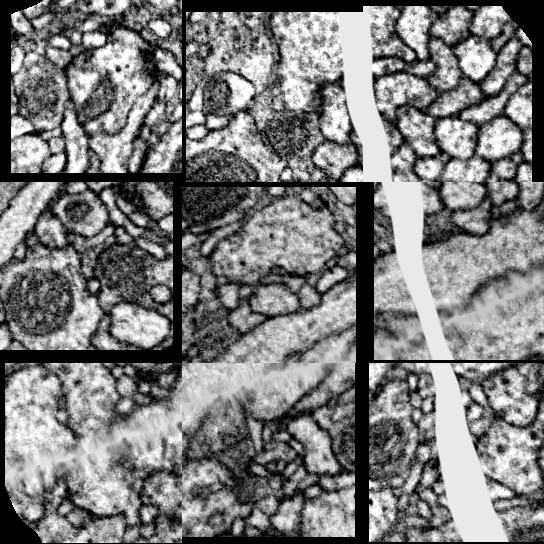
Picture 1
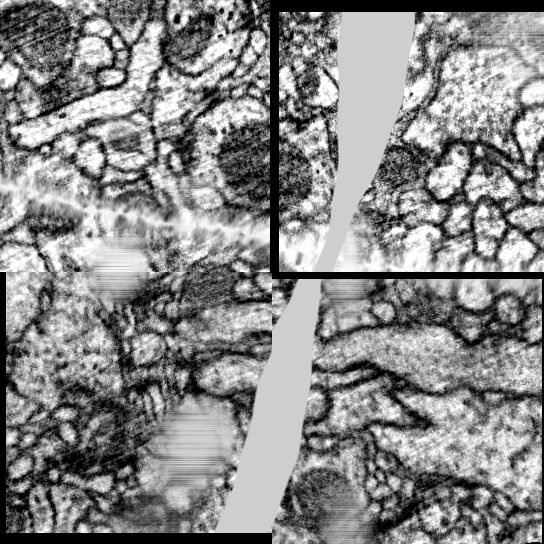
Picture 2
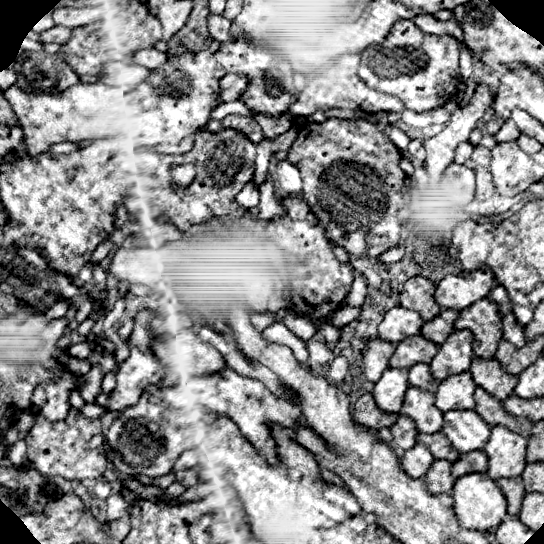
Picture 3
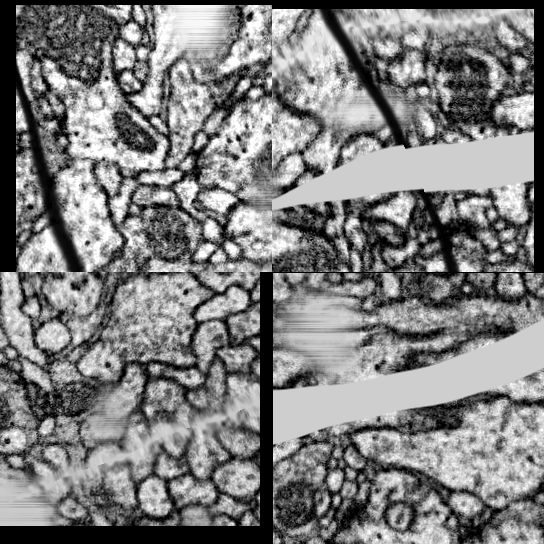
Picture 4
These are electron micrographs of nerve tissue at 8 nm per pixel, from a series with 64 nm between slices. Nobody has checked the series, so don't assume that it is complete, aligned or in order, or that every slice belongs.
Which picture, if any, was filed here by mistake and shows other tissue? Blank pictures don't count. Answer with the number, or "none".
none

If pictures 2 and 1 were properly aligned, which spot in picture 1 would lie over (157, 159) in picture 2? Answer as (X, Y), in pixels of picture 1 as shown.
(108, 212)

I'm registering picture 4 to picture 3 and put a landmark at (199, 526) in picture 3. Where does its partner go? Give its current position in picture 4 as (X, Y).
(390, 516)

